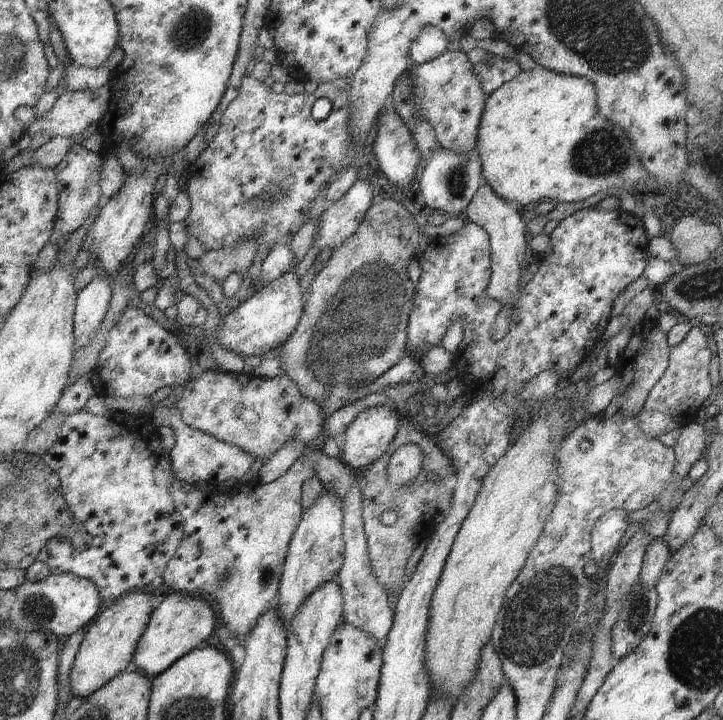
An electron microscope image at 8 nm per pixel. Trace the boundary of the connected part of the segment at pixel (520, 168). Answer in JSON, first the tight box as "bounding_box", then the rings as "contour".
{"bounding_box":[476,65,650,210],"contour":[[[536,65],[533,70],[528,72],[522,71],[516,78],[504,83],[486,99],[478,125],[476,146],[481,160],[482,180],[487,182],[499,197],[518,203],[522,210],[537,206],[544,200],[552,202],[578,202],[578,200],[586,200],[586,198],[594,196],[597,192],[608,190],[608,188],[624,188],[624,186],[636,184],[638,180],[646,180],[650,174],[648,174],[639,161],[626,131],[622,130],[619,126],[613,125],[599,113],[596,99],[597,94],[594,85],[585,78],[558,74],[540,65]]]}

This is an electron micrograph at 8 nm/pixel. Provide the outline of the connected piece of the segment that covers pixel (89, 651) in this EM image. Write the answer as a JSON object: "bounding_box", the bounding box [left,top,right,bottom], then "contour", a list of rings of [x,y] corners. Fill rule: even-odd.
{"bounding_box":[69,585,163,700],"contour":[[[157,585],[150,589],[132,591],[122,595],[109,608],[103,612],[100,611],[92,625],[86,627],[83,641],[69,670],[71,698],[78,697],[83,700],[84,697],[102,688],[122,671],[131,669],[138,639],[145,631],[151,612],[156,608],[163,592]],[[152,590],[157,591],[156,594],[152,594]]]}

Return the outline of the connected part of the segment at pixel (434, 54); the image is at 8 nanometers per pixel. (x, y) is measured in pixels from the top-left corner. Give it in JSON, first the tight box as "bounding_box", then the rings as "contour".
{"bounding_box":[410,26,449,66],"contour":[[[425,26],[410,45],[410,58],[413,66],[441,57],[447,51],[449,41],[439,28]]]}

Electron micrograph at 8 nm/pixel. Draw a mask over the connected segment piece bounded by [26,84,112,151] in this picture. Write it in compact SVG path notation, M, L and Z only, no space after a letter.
M104 84L98 89L98 92L93 90L67 91L66 94L59 96L48 116L42 117L40 122L36 122L36 124L27 125L26 132L32 136L29 150L35 151L55 136L66 138L78 136L94 122L100 123L101 118L109 109L109 102L112 99L111 89L109 84Z

